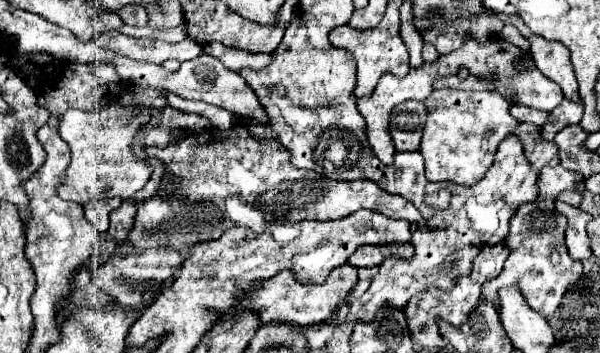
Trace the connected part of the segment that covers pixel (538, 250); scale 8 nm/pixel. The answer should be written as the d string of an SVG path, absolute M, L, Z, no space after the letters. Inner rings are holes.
M545 168L539 174L537 186L539 186L539 196L531 204L523 204L515 216L511 218L511 232L505 238L505 248L509 250L509 256L505 260L505 266L501 274L489 282L485 282L481 298L487 302L493 302L495 308L499 308L499 290L515 286L525 302L539 314L551 316L561 304L561 298L567 290L569 284L577 282L583 276L583 266L581 262L575 262L569 258L567 248L565 248L565 226L567 218L559 214L553 206L555 198L563 190L573 190L577 178L581 174L569 172L565 168Z

